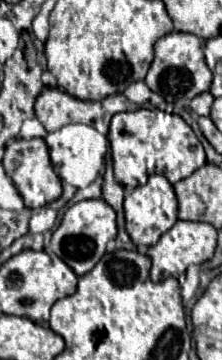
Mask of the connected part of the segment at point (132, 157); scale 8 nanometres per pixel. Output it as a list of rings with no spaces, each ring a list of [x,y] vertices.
[[[135,109],[117,113],[109,125],[109,143],[113,155],[115,179],[125,189],[135,189],[147,183],[147,177],[161,173],[169,183],[189,177],[205,163],[205,151],[193,129],[179,117],[159,109]]]

